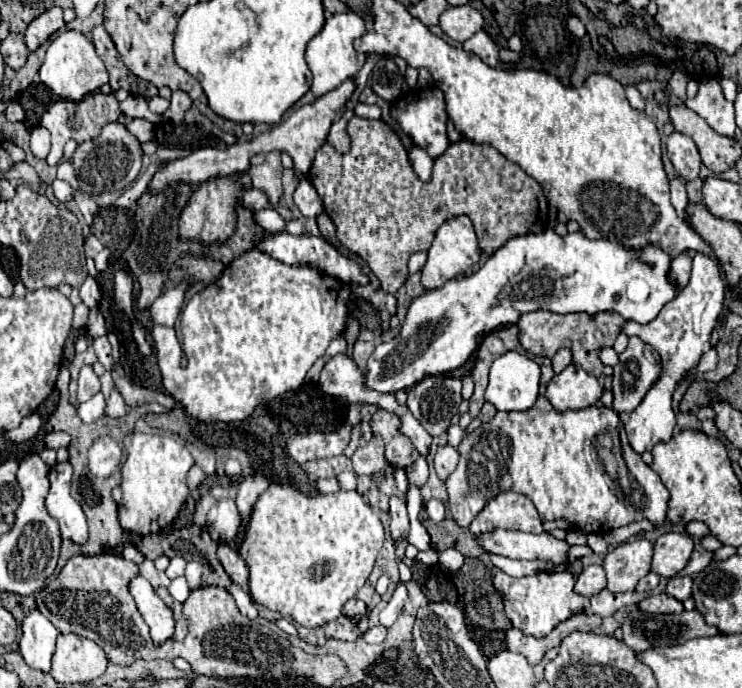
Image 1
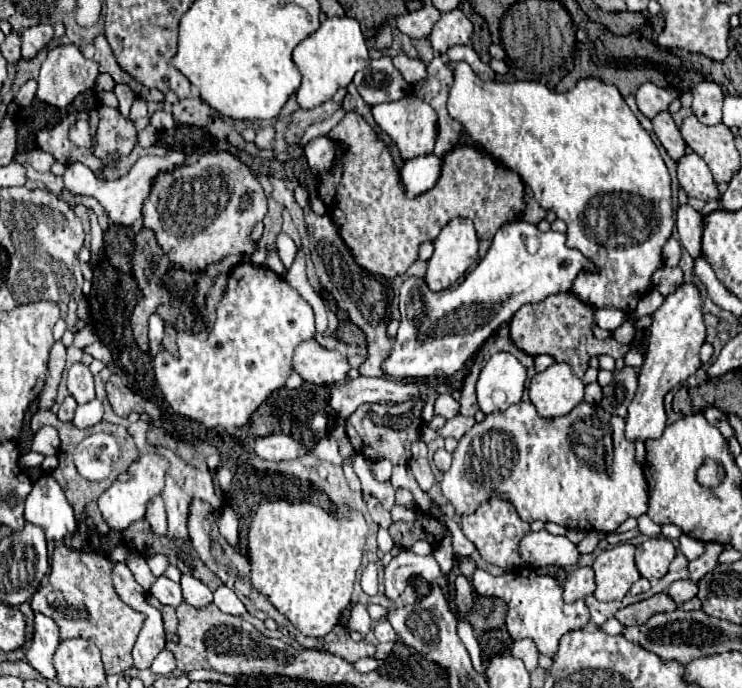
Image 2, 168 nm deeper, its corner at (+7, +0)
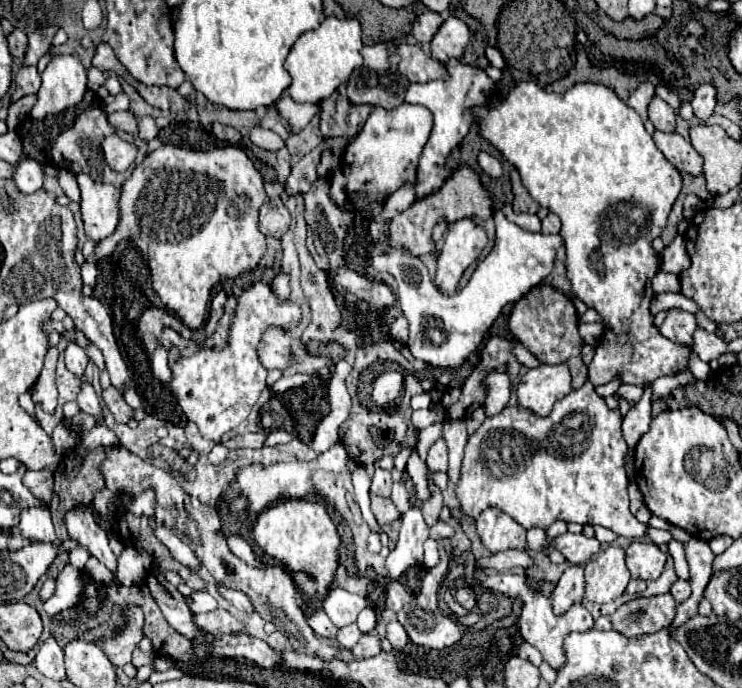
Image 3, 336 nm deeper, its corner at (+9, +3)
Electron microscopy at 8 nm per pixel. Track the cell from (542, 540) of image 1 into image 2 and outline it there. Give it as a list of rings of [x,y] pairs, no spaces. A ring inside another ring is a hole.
[[[547,530],[529,532],[519,542],[519,556],[525,566],[573,566],[579,560],[577,546],[567,536],[553,536]]]

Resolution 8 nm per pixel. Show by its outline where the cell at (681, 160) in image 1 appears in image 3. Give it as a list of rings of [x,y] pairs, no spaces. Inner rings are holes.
[[[653,97],[649,103],[649,121],[655,125],[659,131],[673,131],[675,129],[675,109],[669,107],[661,97]]]

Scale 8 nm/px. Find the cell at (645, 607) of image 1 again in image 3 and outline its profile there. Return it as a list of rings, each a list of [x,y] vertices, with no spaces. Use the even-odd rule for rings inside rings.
[[[671,593],[657,597],[639,597],[623,603],[613,615],[609,615],[609,621],[621,635],[637,637],[669,627],[675,617],[675,607],[677,603]]]

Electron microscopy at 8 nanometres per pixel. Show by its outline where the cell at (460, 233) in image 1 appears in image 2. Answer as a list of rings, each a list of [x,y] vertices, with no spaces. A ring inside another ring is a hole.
[[[453,218],[441,234],[433,240],[435,252],[427,264],[425,282],[431,290],[453,286],[477,260],[479,240],[473,222],[467,218]]]

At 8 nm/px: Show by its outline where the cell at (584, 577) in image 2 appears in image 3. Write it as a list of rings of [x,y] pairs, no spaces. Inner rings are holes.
[[[571,565],[563,571],[559,583],[555,585],[551,593],[551,603],[553,603],[553,613],[563,615],[569,611],[573,603],[583,601],[583,591],[585,591],[585,579],[583,579],[583,567]]]

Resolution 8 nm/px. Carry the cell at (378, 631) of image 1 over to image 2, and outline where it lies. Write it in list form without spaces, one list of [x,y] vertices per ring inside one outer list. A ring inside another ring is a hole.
[[[387,620],[377,622],[377,626],[373,628],[373,632],[375,632],[375,638],[377,638],[379,642],[391,642],[391,640],[397,640],[397,634],[395,634],[395,630],[391,628],[391,624],[389,624]]]

